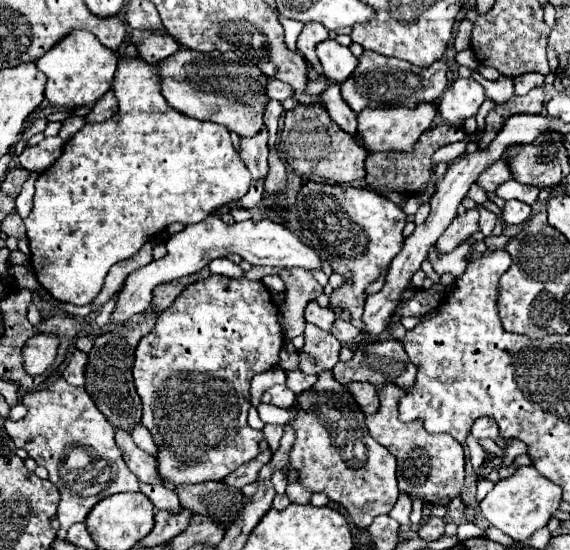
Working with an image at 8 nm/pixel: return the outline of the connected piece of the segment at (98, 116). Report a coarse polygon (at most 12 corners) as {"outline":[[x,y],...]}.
{"outline":[[114,90],[86,116],[88,122],[104,122],[116,114],[118,100]]}

